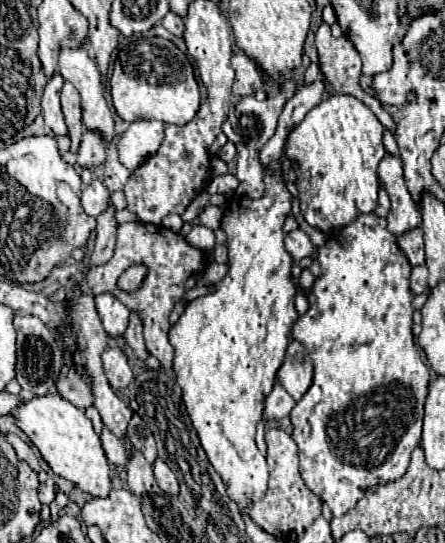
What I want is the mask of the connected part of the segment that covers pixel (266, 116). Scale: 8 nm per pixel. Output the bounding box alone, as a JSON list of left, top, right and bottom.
[223,81,295,199]

